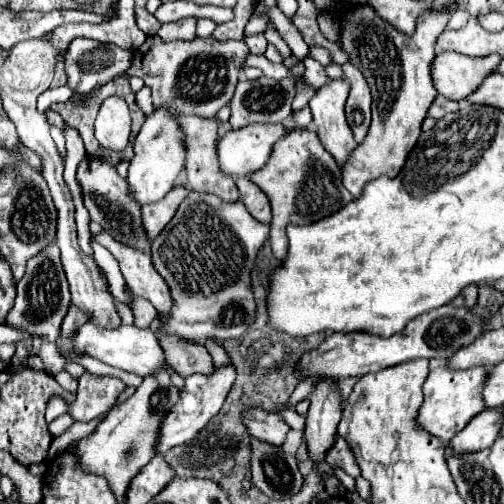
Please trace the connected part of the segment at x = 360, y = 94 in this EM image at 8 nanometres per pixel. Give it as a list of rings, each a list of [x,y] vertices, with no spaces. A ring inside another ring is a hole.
[[[346,62],[340,68],[342,68],[346,80],[350,82],[350,96],[346,102],[346,120],[354,132],[356,142],[360,144],[366,138],[370,120],[372,120],[370,88],[368,88],[362,72],[358,72],[358,68],[354,68],[354,64]]]

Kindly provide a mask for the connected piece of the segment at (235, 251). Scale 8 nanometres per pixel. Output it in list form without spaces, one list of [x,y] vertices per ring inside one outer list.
[[[192,192],[180,204],[178,212],[162,230],[162,234],[158,234],[158,238],[152,242],[154,268],[162,278],[166,278],[170,290],[174,292],[174,308],[170,310],[170,316],[162,316],[162,320],[166,322],[166,332],[174,332],[196,342],[202,342],[204,338],[228,340],[242,336],[256,318],[256,300],[250,284],[250,272],[256,264],[258,252],[268,240],[268,234],[270,224],[254,220],[254,216],[246,212],[246,206],[240,200],[224,202],[218,200],[218,196]]]

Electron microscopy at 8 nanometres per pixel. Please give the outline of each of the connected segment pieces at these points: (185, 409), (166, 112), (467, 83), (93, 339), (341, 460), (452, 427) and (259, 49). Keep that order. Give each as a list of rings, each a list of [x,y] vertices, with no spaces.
[[[226,364],[220,368],[214,368],[212,374],[192,374],[186,378],[184,390],[180,392],[178,404],[168,412],[164,424],[162,424],[162,440],[158,442],[158,452],[164,454],[166,450],[190,442],[222,408],[232,384],[236,378],[236,368],[234,364]]]
[[[154,108],[154,112],[146,116],[134,140],[134,158],[128,170],[128,184],[132,196],[140,204],[160,200],[162,196],[166,196],[166,192],[170,192],[184,164],[186,164],[186,134],[182,132],[178,114],[172,112],[170,108]]]
[[[444,52],[434,58],[432,80],[438,94],[458,102],[468,98],[482,84],[482,80],[498,68],[500,62],[502,56],[498,54],[490,54],[486,58],[470,58],[454,52]]]
[[[86,322],[78,334],[74,336],[74,348],[80,352],[86,352],[88,356],[102,360],[104,364],[110,364],[114,368],[122,368],[126,372],[134,372],[142,378],[156,374],[158,370],[166,368],[166,356],[162,346],[158,344],[154,332],[150,332],[150,328],[138,328],[138,326],[118,326],[114,330],[104,330],[98,328],[90,322]]]
[[[342,436],[336,438],[334,446],[330,448],[330,452],[328,452],[328,456],[326,456],[326,462],[330,464],[330,468],[334,468],[334,470],[340,468],[340,470],[344,470],[346,474],[350,474],[352,478],[358,478],[358,476],[360,476],[360,466],[358,466],[358,462],[356,462],[354,454],[350,452],[348,442],[346,442]]]
[[[436,366],[430,370],[424,382],[424,402],[418,410],[418,422],[424,430],[438,436],[444,442],[450,442],[476,414],[480,414],[486,404],[482,398],[484,384],[488,380],[488,368],[476,366],[466,370],[456,370],[450,366]]]
[[[256,34],[256,36],[246,36],[244,38],[246,40],[246,44],[250,46],[250,52],[252,54],[264,54],[264,50],[266,50],[266,38],[264,38],[264,34]]]

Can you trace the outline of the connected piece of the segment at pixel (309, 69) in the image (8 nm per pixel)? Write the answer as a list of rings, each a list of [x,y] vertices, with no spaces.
[[[306,56],[302,62],[304,62],[305,68],[303,75],[306,76],[308,84],[320,88],[320,86],[324,86],[328,82],[328,76],[326,76],[326,72],[324,72],[320,62],[316,62],[312,56]]]

